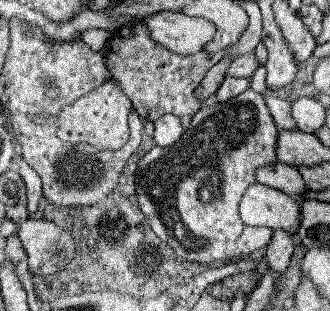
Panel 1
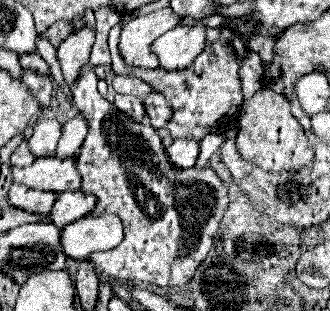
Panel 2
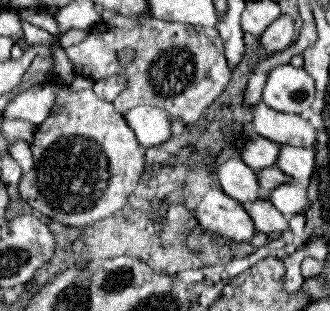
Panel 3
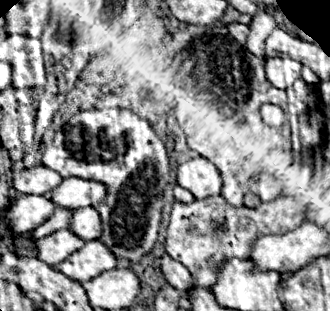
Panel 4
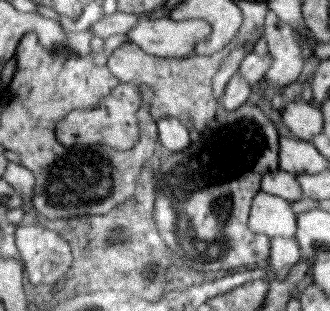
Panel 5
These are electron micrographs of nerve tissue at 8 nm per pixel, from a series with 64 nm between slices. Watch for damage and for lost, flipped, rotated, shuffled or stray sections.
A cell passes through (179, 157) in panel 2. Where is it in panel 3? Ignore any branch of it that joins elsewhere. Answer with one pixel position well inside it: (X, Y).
(152, 126)

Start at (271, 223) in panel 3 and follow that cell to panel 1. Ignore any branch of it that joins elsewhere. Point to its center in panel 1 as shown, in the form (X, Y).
(281, 248)

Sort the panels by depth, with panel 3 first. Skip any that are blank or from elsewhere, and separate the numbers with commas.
3, 4, 5, 1, 2

